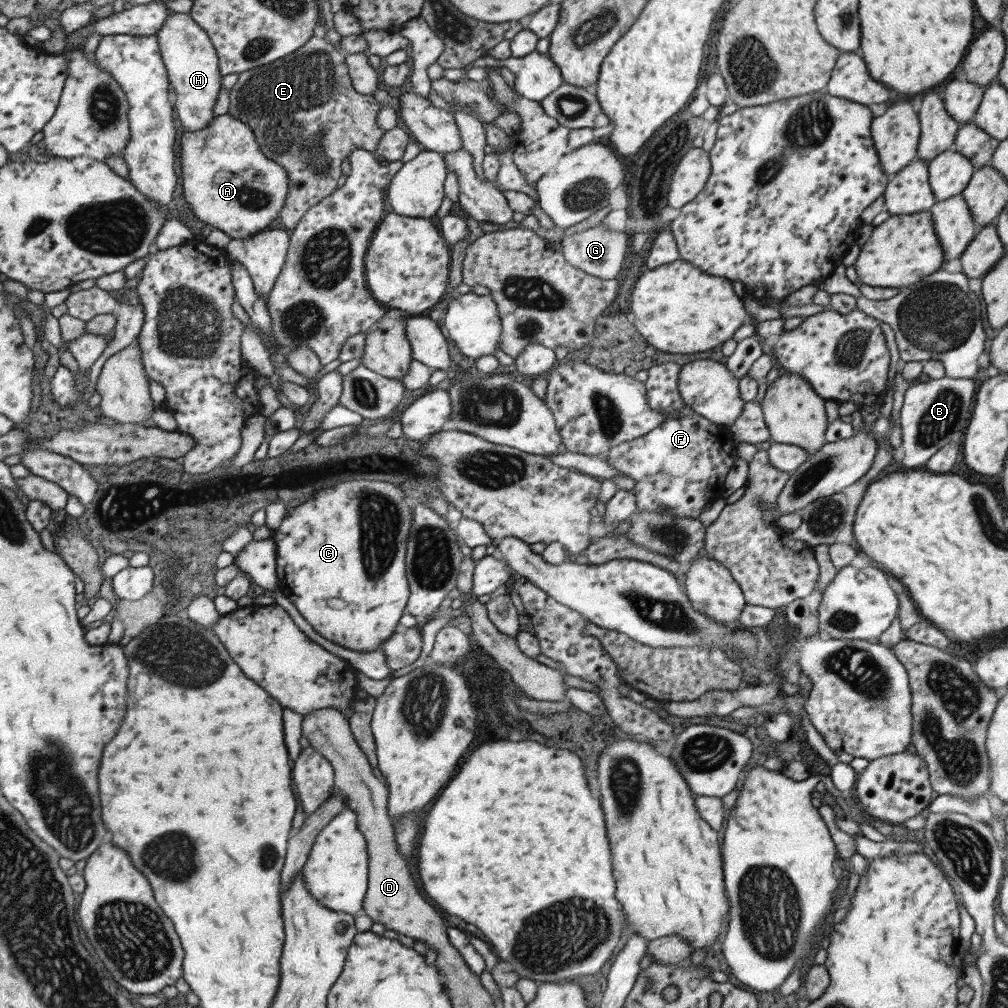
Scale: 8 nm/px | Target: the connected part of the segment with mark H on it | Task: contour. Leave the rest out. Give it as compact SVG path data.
M171 13L156 32L156 41L170 87L175 114L185 131L205 128L213 116L212 108L219 90L221 76L218 58L206 32L187 13Z

